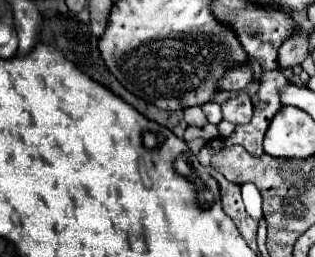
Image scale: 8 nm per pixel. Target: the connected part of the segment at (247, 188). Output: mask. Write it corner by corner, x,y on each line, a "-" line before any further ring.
244,183
242,185
242,199
244,199
248,215
258,221
262,217
262,195
256,189
254,183

